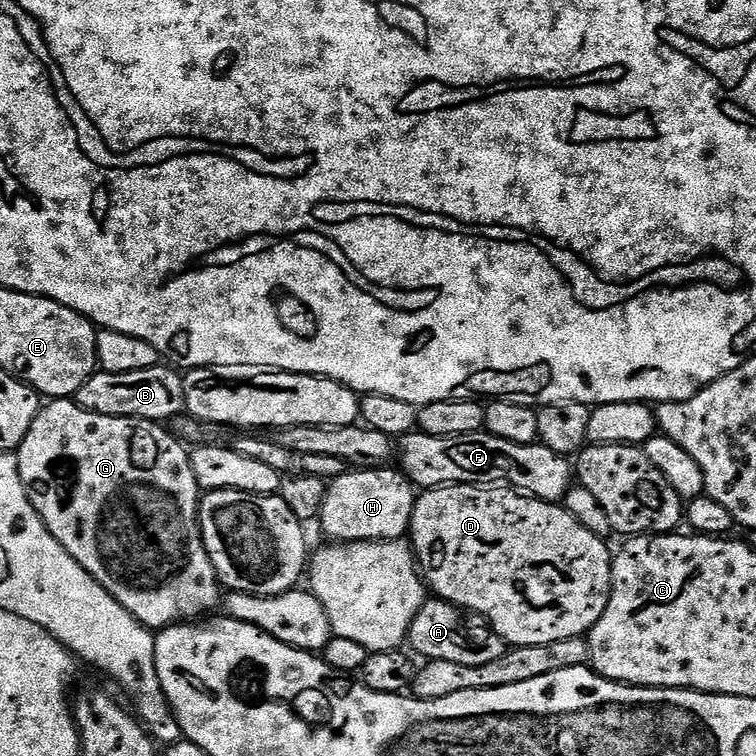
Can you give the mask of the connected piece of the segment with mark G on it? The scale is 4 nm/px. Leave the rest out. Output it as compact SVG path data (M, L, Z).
M56 398L45 403L34 418L26 438L16 449L18 474L22 478L22 486L26 490L26 498L32 503L32 509L42 518L48 532L66 551L73 556L86 570L86 574L94 577L129 614L149 630L169 628L171 624L196 622L203 612L219 605L222 600L222 585L216 578L216 571L206 554L206 548L200 534L200 498L202 490L194 478L194 470L190 466L190 452L187 447L163 423L138 418L114 418L106 414L87 412L78 406L75 399Z

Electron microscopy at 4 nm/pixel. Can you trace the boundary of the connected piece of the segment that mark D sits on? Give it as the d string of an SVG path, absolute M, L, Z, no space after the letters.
M448 484L444 488L429 488L421 491L416 498L410 543L416 554L416 562L423 576L425 585L437 600L445 600L458 605L461 610L477 616L483 616L504 640L505 645L521 648L522 646L546 646L546 642L562 642L562 638L584 636L602 618L602 610L606 610L606 602L612 589L613 553L601 537L595 536L586 526L582 526L563 506L556 502L537 500L519 490L508 486L481 486L479 484Z

